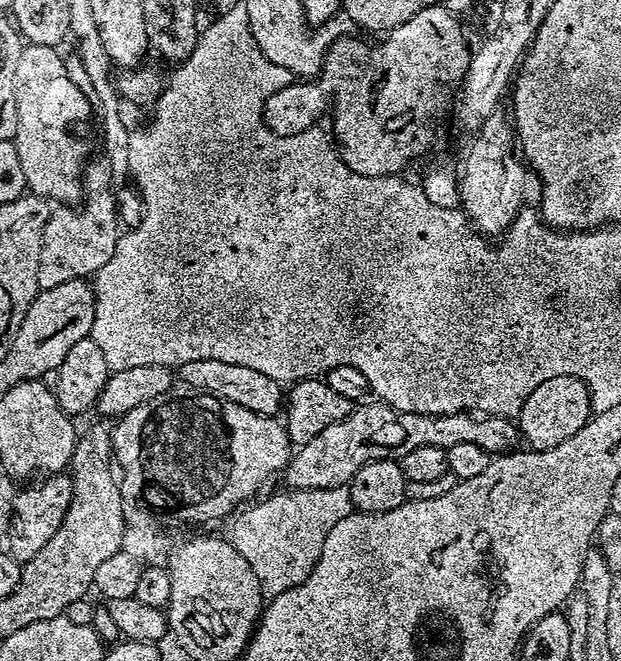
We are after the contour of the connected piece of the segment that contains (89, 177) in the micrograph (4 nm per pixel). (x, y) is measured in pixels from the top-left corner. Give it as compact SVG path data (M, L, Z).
M95 160L85 165L83 202L79 206L57 205L48 215L38 262L41 291L95 275L114 254L120 237L116 190L111 184L111 168L107 160Z

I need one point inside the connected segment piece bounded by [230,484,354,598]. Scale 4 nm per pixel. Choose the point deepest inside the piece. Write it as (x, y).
(282, 537)

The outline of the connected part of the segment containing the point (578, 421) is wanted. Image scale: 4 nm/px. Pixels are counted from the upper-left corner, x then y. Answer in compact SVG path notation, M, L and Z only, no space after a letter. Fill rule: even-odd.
M555 376L546 378L542 386L530 390L530 394L520 407L518 431L523 443L529 449L541 452L558 446L558 442L566 442L566 438L578 434L578 430L586 426L591 415L593 415L592 403L584 381L573 376Z

